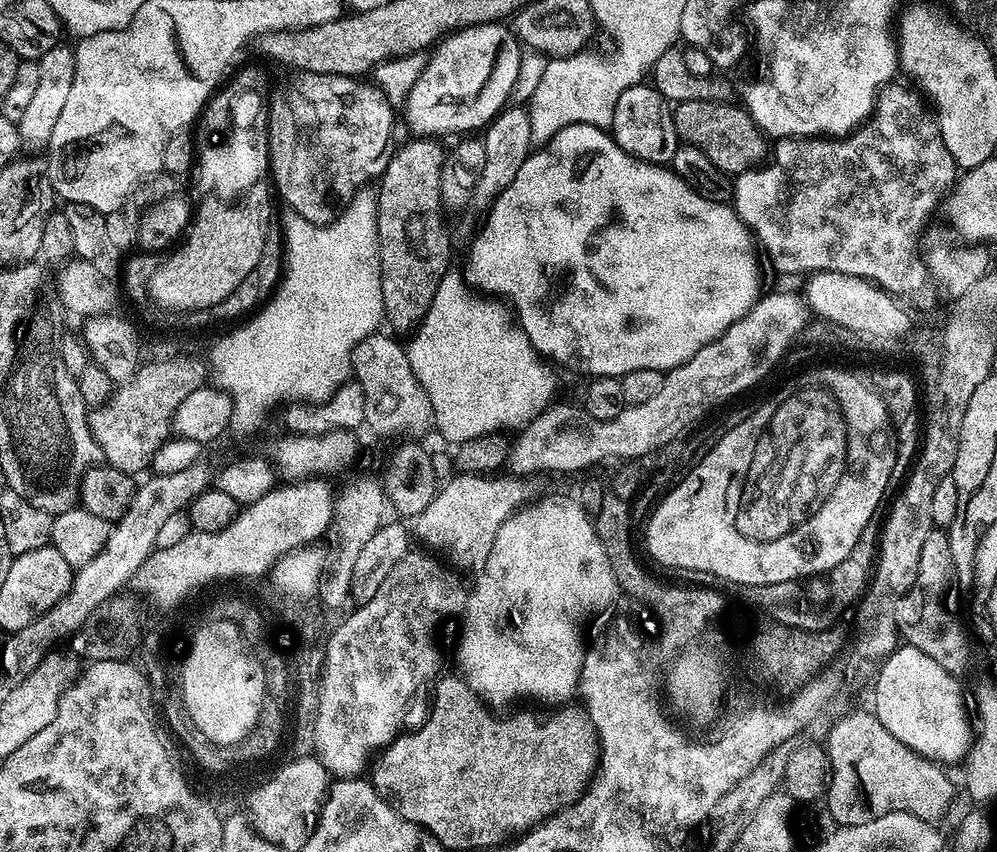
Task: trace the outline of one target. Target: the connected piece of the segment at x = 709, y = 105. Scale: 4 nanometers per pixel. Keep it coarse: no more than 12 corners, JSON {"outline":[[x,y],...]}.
{"outline":[[722,100],[672,108],[677,141],[718,170],[765,159],[764,134]]}

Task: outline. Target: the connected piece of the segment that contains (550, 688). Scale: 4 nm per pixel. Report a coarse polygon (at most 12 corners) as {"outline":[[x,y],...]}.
{"outline":[[575,499],[516,511],[471,585],[460,664],[488,702],[571,701],[618,596]]}

